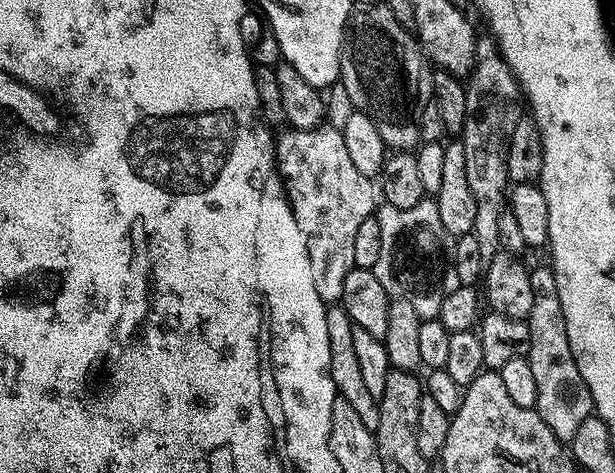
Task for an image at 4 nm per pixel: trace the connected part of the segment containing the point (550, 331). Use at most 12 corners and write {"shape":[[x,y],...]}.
{"shape":[[530,269],[534,409],[569,442],[593,415],[557,282]]}

